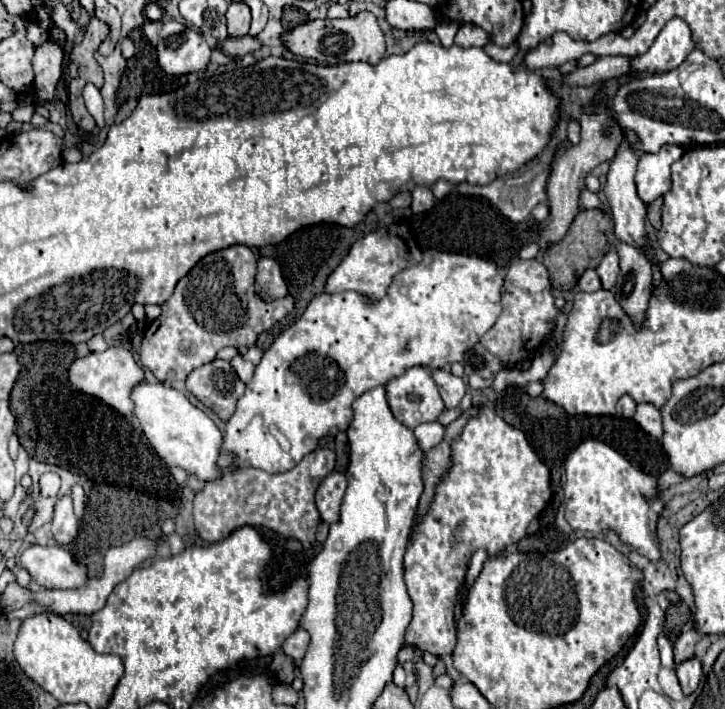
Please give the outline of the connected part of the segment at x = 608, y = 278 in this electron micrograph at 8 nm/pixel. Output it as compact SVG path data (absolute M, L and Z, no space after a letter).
M612 249L612 251L608 251L606 255L604 255L604 259L600 261L600 265L596 267L596 271L598 271L598 275L600 275L600 281L602 281L602 289L612 289L614 287L614 283L616 283L616 277L618 277L618 271L620 271L620 267L618 267L618 255L616 255L616 251Z

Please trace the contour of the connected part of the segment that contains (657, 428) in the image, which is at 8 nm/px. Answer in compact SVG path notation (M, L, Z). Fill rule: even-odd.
M638 403L636 413L634 413L634 421L648 431L652 437L660 439L662 437L662 415L660 409L656 409L652 403Z

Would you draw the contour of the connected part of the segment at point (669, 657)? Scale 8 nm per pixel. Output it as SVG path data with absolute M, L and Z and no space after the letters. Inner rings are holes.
M664 635L658 639L658 647L660 647L660 655L662 655L662 665L664 665L664 667L674 669L674 667L676 667L676 663L674 663L672 645L670 645L670 641L668 641Z

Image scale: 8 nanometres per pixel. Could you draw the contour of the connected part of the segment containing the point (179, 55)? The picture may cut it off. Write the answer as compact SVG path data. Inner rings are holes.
M168 21L160 29L158 63L168 75L186 75L206 69L210 63L210 47L198 31L178 21Z

